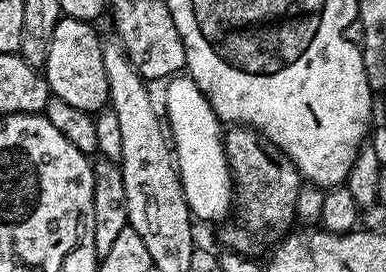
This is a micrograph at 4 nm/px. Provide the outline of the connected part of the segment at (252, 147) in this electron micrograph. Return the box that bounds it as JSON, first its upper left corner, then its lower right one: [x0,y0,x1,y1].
[220,124,302,256]

